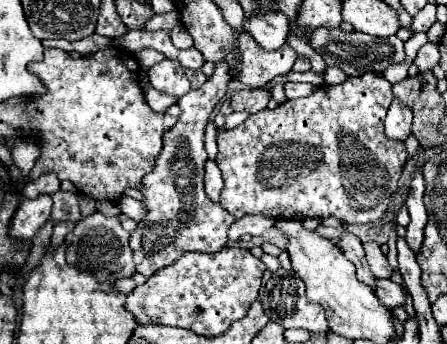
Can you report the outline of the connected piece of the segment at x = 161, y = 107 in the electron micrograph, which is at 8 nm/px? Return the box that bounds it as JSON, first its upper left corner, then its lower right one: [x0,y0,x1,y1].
[144,85,178,113]

